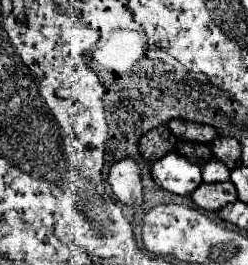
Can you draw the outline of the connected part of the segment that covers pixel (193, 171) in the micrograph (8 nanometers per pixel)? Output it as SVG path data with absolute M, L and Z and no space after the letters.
M168 153L152 165L152 177L170 193L190 195L200 183L200 167L178 153Z

